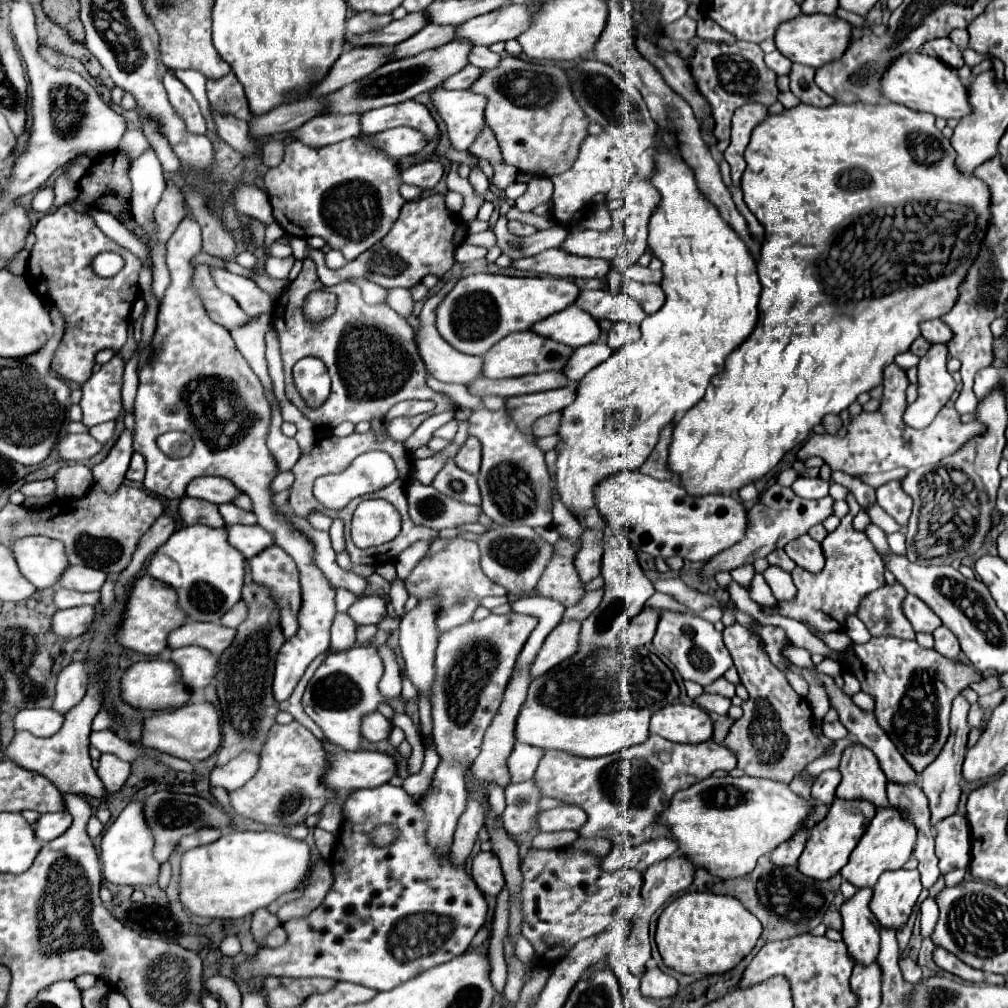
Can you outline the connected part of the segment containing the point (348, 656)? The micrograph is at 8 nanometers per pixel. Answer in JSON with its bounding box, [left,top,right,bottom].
[302,646,406,750]

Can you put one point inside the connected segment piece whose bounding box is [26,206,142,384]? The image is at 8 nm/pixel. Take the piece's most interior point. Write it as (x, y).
(96, 310)

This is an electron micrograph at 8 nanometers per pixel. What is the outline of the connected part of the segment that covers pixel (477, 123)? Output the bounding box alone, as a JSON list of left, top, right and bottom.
[430,86,484,150]

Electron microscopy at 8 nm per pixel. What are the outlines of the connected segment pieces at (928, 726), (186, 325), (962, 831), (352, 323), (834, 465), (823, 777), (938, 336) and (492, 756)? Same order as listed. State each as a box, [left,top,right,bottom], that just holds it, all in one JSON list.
[[840,638,982,774],[134,218,336,702],[936,814,970,874],[274,258,450,430],[798,364,986,476],[812,770,840,804],[920,320,952,344],[472,668,530,786]]

